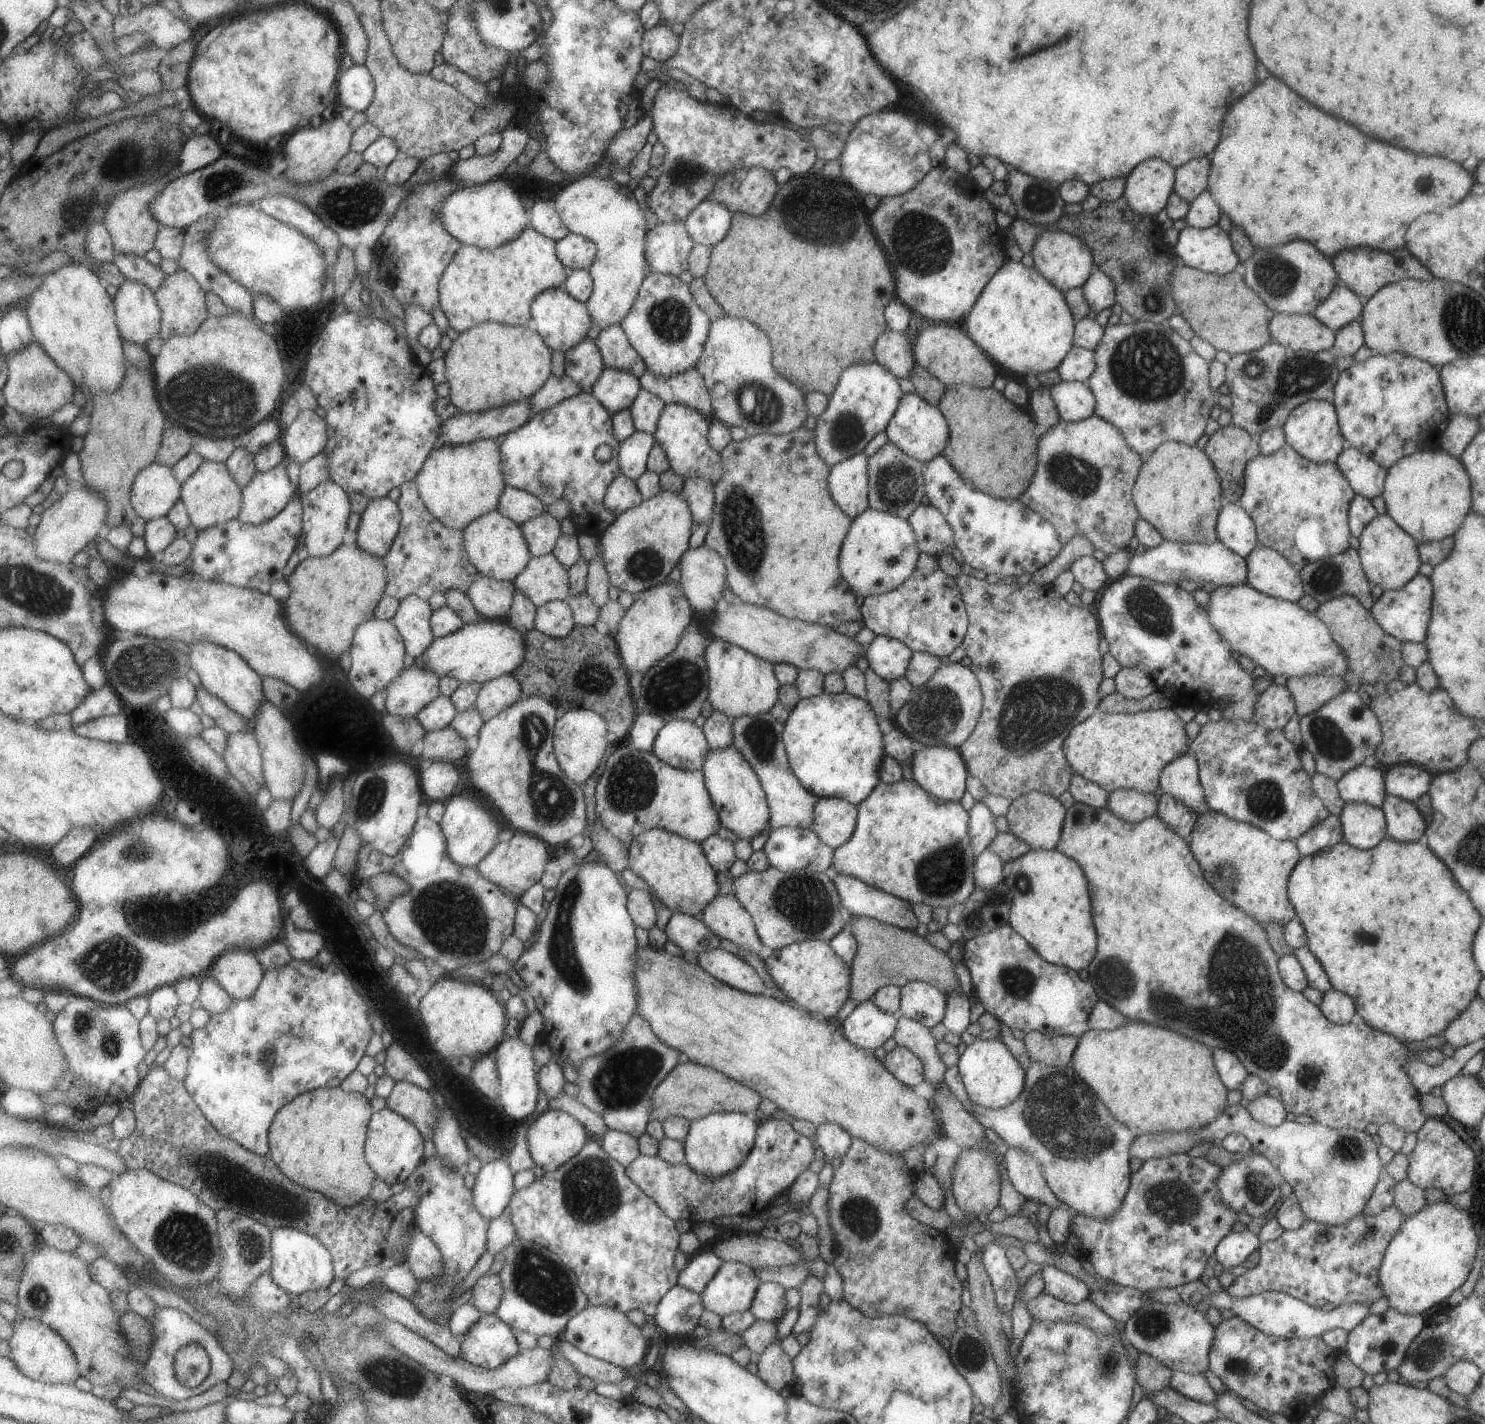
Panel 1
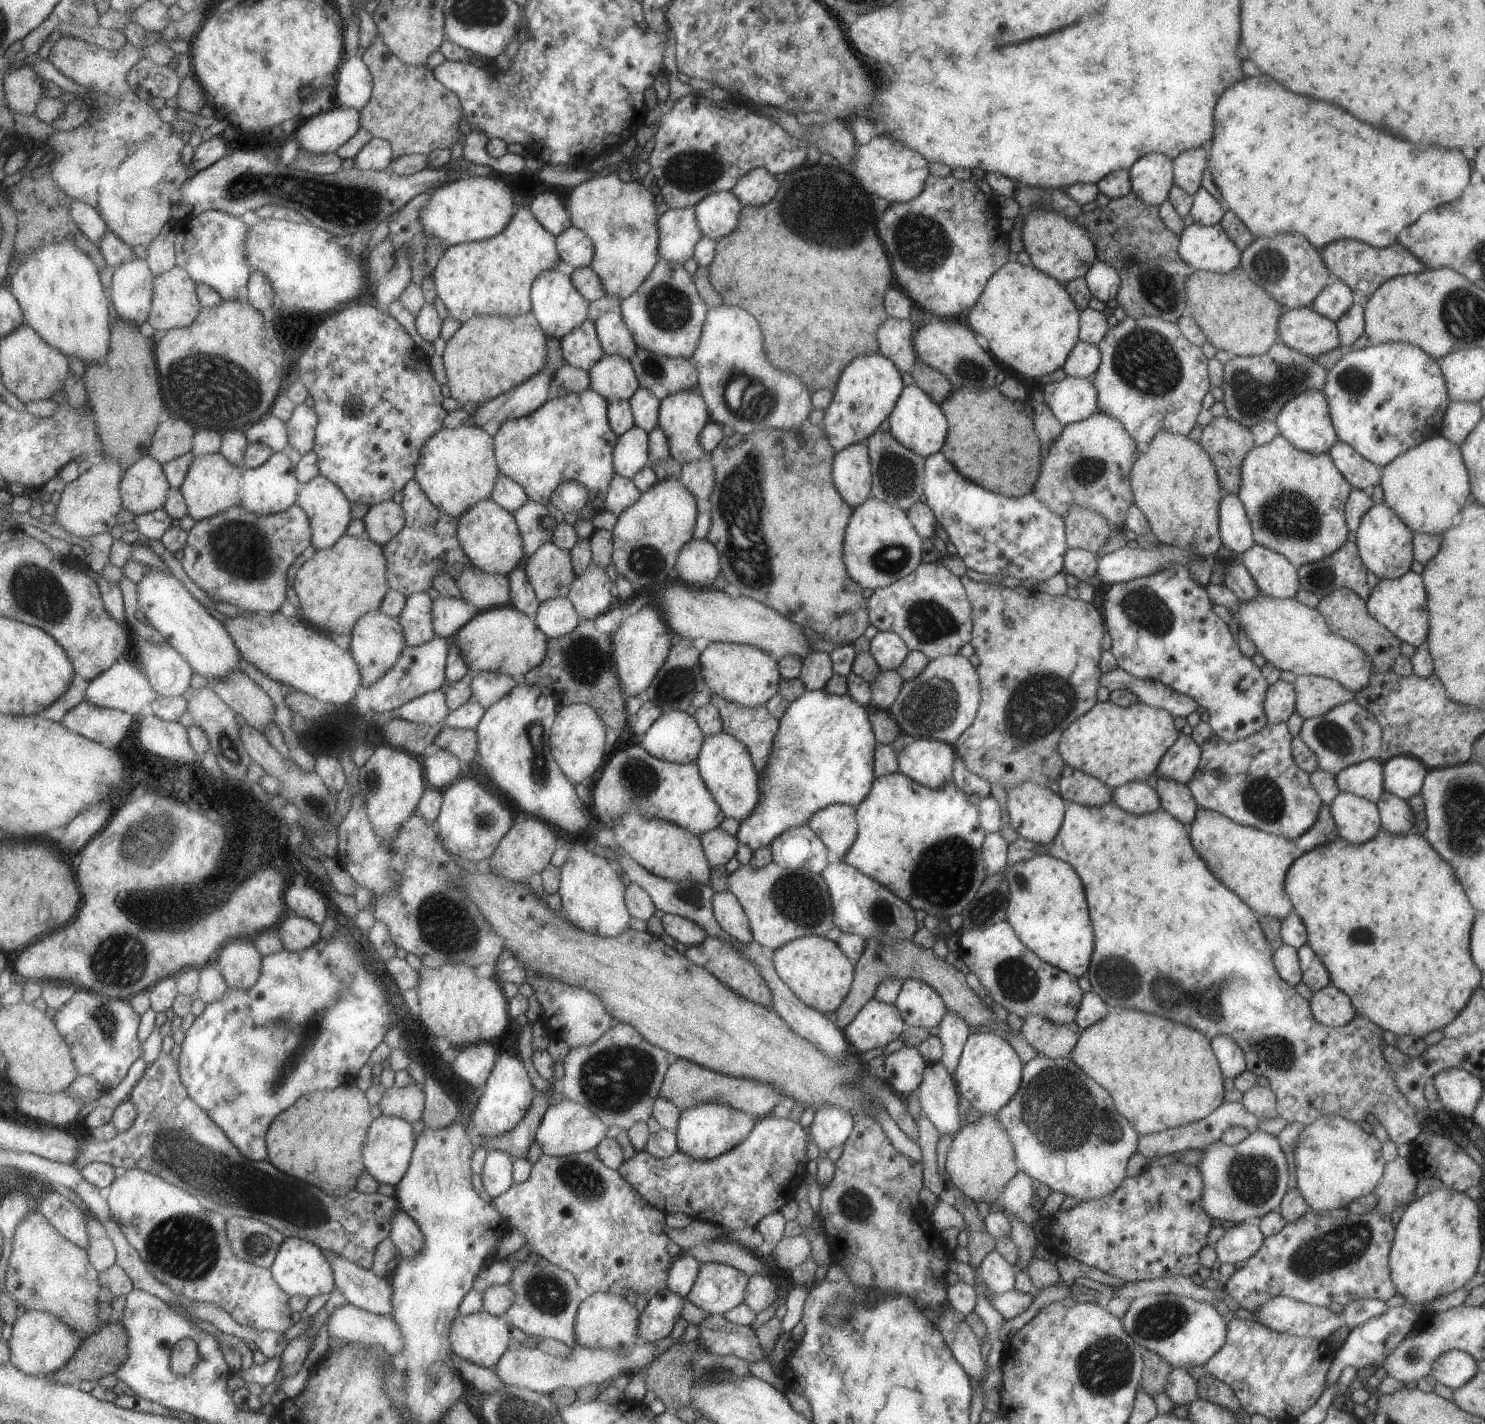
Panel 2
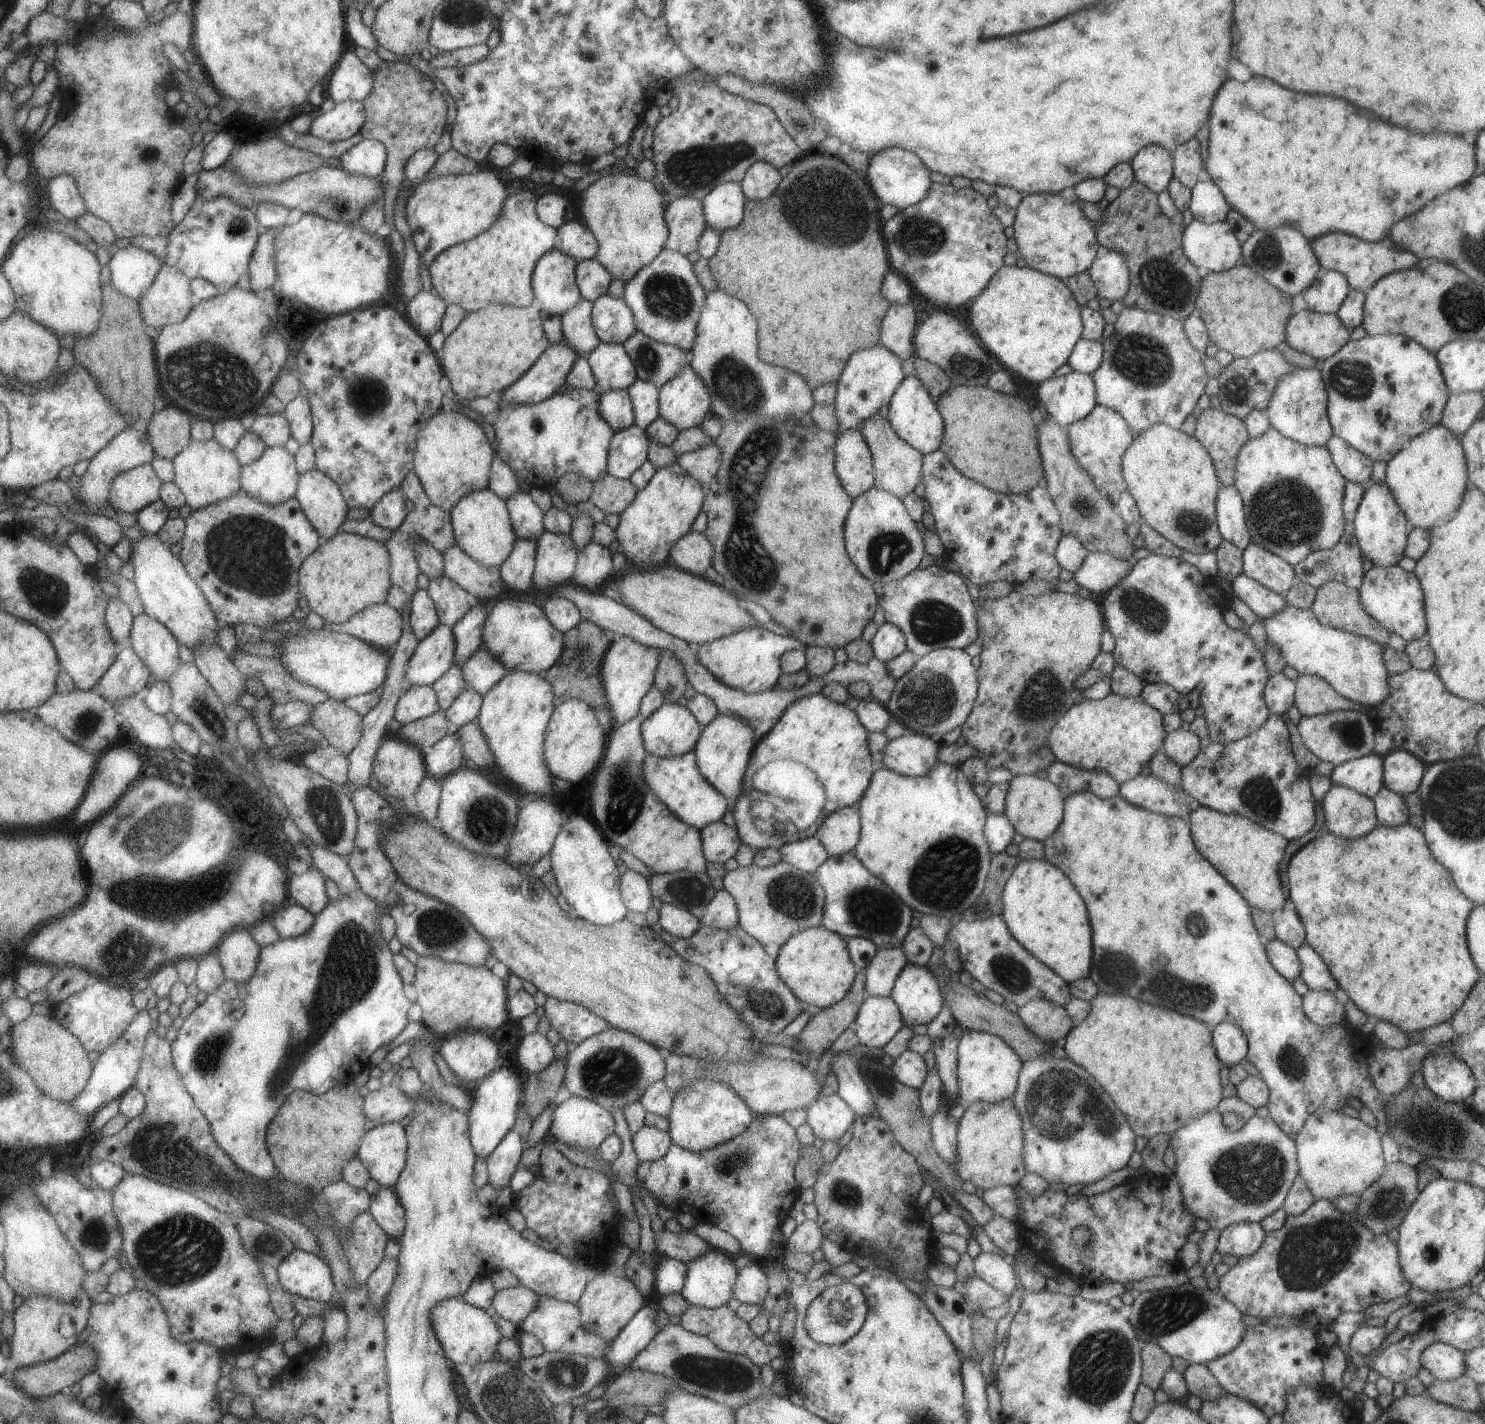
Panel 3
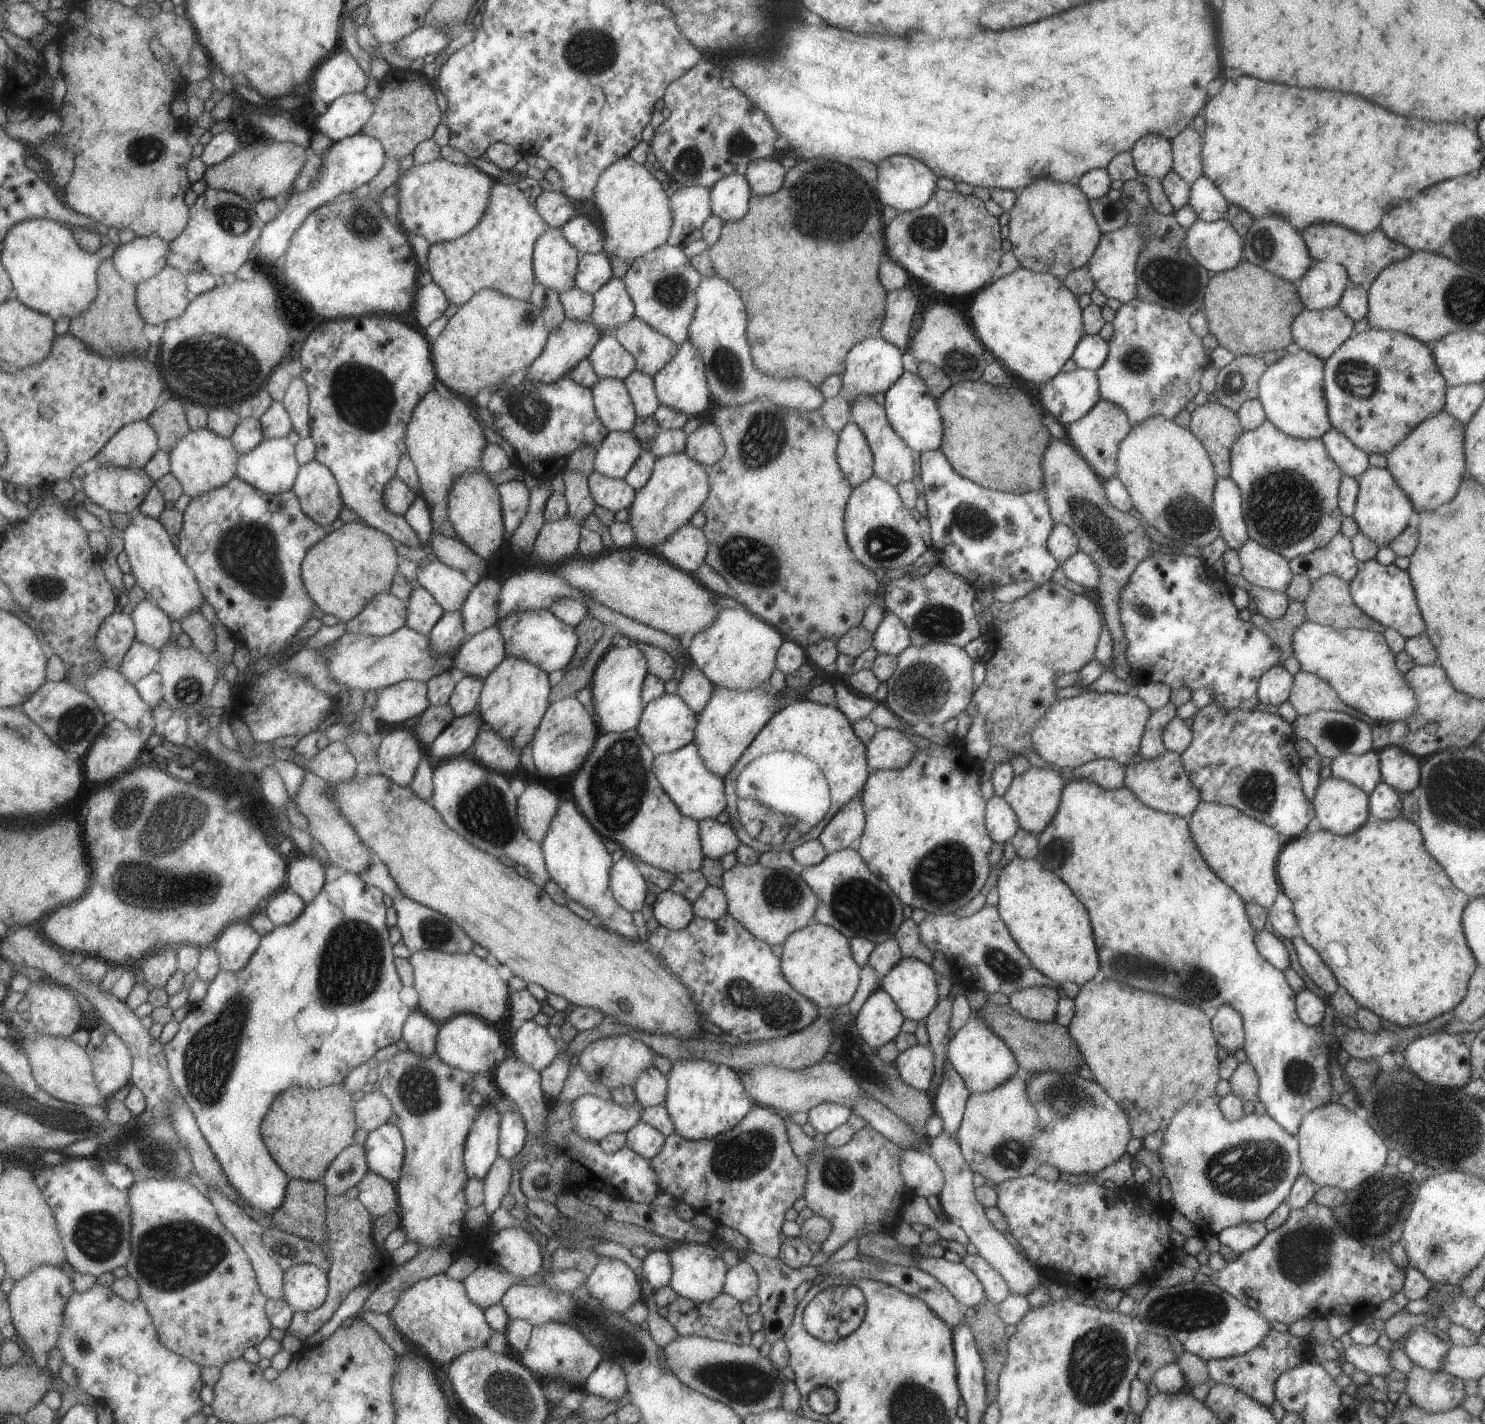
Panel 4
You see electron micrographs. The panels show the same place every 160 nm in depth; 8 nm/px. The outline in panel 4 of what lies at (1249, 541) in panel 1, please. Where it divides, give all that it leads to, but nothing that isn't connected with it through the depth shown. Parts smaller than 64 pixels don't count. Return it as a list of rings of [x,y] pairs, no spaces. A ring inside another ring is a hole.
[[[1216,477],[1212,503],[1221,538],[1227,547],[1239,550],[1249,538],[1242,511],[1241,493],[1231,477]]]

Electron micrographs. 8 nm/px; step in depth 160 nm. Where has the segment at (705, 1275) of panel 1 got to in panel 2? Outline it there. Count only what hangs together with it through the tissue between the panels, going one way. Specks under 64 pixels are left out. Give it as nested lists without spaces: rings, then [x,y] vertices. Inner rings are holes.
[[[681,1253],[672,1259],[666,1286],[674,1293],[686,1297],[697,1278],[700,1262],[693,1256]]]

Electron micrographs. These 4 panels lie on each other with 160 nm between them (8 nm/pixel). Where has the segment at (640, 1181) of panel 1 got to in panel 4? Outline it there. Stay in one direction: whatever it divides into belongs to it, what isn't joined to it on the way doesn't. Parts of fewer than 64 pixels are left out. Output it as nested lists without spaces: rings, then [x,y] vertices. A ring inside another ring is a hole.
[[[752,1104],[749,1112],[733,1128],[714,1137],[690,1141],[673,1132],[664,1137],[661,1150],[648,1161],[659,1192],[669,1194],[677,1203],[689,1204],[694,1213],[708,1216],[717,1225],[736,1230],[748,1242],[746,1250],[771,1258],[778,1256],[783,1239],[783,1214],[803,1196],[806,1181],[806,1168],[793,1154],[780,1113]]]

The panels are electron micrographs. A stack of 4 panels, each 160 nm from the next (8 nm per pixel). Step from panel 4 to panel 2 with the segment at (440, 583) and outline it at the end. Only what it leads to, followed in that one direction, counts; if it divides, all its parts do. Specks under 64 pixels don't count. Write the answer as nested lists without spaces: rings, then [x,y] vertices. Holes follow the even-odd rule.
[[[440,595],[434,601],[434,629],[437,637],[451,640],[474,617],[469,602]]]

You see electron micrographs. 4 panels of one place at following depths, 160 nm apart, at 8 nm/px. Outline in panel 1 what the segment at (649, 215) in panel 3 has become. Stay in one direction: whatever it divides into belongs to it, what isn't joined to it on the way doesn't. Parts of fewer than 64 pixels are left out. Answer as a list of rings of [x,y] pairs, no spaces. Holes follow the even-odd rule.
[[[593,174],[579,177],[578,180],[563,186],[553,196],[551,202],[561,222],[570,233],[584,236],[595,243],[596,257],[587,269],[587,274],[592,280],[593,292],[584,302],[590,319],[596,322],[601,329],[609,325],[619,325],[634,303],[642,280],[649,273],[644,257],[647,230],[645,230],[643,212],[639,211],[639,206],[633,198],[633,192],[627,187],[615,183],[613,179],[600,179]]]

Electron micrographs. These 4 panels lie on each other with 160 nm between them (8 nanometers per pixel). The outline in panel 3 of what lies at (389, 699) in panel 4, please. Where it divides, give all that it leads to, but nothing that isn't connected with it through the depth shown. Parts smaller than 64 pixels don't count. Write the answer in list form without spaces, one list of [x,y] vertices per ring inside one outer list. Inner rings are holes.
[[[413,686],[401,697],[393,717],[404,725],[435,715],[441,710],[436,688]]]

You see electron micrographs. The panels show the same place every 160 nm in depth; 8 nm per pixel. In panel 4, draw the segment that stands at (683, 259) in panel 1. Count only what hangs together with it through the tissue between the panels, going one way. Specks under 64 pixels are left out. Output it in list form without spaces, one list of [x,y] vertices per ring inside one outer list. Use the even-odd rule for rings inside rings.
[[[702,186],[679,187],[668,198],[672,225],[666,243],[680,249],[699,238],[689,238],[701,228],[710,211],[709,189]]]

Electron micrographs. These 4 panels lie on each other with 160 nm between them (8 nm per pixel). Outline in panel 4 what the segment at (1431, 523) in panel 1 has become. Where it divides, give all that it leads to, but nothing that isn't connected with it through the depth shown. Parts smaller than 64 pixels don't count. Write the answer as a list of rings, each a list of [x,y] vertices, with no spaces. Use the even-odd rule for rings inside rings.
[[[1444,410],[1418,424],[1395,448],[1386,455],[1386,469],[1405,493],[1416,513],[1436,511],[1441,504],[1447,504],[1457,494],[1461,479],[1466,472],[1464,454],[1464,425]]]

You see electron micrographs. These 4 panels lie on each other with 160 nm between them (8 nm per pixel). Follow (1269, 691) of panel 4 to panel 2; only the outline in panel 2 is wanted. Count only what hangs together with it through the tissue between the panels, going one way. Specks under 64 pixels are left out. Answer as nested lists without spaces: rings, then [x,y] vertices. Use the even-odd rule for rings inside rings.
[[[1277,679],[1268,685],[1263,703],[1266,722],[1269,724],[1286,722],[1295,712],[1294,702],[1295,691],[1292,684]]]

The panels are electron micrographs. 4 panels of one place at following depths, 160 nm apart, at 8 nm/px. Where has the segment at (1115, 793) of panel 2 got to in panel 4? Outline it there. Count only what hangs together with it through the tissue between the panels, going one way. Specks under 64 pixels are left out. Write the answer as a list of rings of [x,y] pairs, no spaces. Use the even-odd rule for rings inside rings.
[[[1165,751],[1156,759],[1143,759],[1138,764],[1129,764],[1124,768],[1123,787],[1128,788],[1145,806],[1165,814],[1189,817],[1200,801],[1197,789],[1181,764],[1180,754]]]

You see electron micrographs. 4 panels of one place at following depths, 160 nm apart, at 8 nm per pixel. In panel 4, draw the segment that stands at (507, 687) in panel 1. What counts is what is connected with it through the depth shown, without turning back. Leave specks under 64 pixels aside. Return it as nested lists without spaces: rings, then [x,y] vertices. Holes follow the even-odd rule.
[[[498,626],[481,631],[461,646],[454,658],[454,667],[465,675],[484,681],[504,662],[505,639]]]

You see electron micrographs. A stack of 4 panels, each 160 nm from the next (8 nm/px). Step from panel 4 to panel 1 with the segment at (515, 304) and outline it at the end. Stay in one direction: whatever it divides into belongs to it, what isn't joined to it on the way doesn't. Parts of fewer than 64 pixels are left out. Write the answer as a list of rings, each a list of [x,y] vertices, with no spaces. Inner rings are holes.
[[[489,321],[460,333],[445,354],[452,404],[461,413],[482,413],[528,400],[552,374],[552,351],[531,324],[512,327]]]

